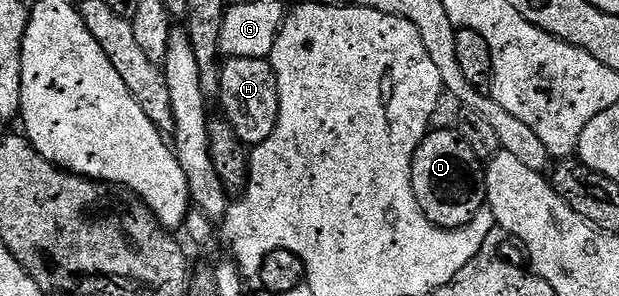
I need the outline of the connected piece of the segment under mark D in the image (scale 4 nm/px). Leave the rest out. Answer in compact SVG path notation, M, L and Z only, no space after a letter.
M431 129L418 146L410 165L412 192L428 220L445 230L467 226L486 206L484 162L468 146L457 129Z

